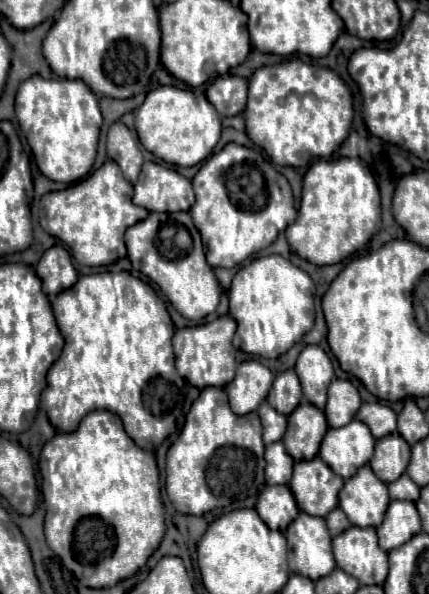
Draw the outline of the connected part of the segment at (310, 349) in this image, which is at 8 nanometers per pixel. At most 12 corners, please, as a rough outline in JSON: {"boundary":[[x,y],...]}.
{"boundary":[[307,345],[297,359],[303,395],[319,409],[333,379],[329,355]]}

